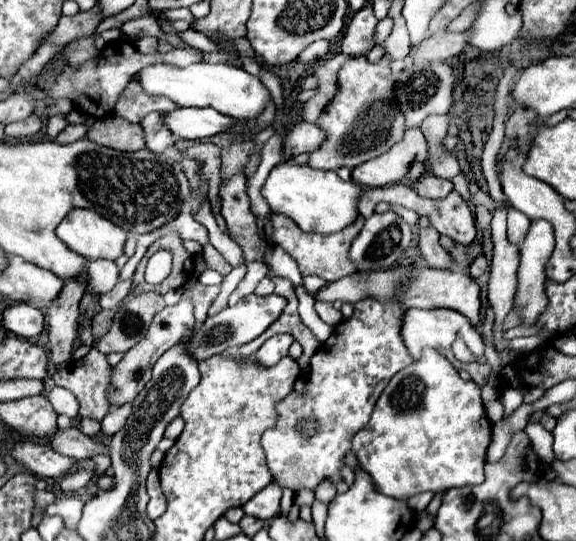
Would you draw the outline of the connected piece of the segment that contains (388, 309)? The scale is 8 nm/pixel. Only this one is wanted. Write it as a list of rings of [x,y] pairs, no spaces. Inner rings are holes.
[[[364,297],[354,305],[354,315],[340,325],[334,327],[334,333],[328,337],[328,341],[316,351],[316,355],[310,361],[310,375],[308,375],[308,391],[304,395],[298,395],[296,391],[290,393],[280,405],[278,405],[278,423],[276,427],[268,429],[262,435],[262,447],[268,457],[268,469],[274,477],[274,481],[280,487],[288,487],[292,491],[298,491],[302,487],[316,489],[322,479],[332,479],[334,483],[342,479],[340,467],[344,465],[344,455],[352,447],[352,437],[356,431],[360,431],[368,419],[370,413],[388,385],[388,381],[404,367],[408,367],[414,359],[410,357],[402,337],[400,337],[400,325],[402,317],[406,313],[406,305],[398,301],[380,301],[376,297]],[[304,417],[312,417],[318,423],[318,435],[304,437],[298,431],[298,421]]]

